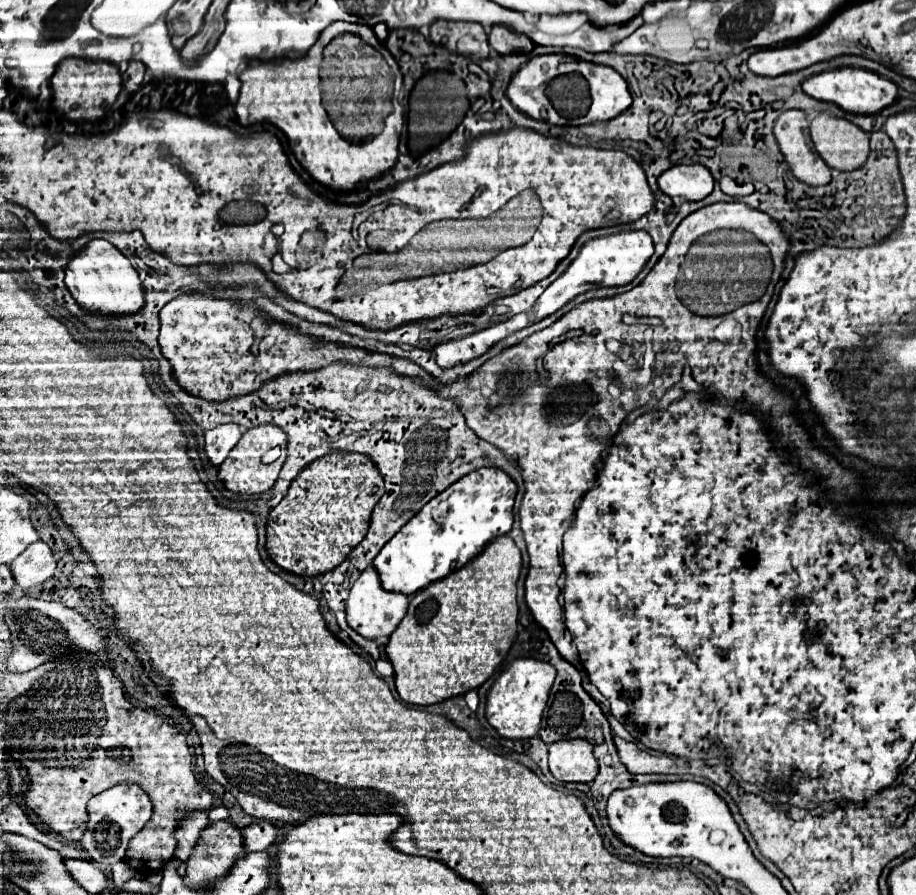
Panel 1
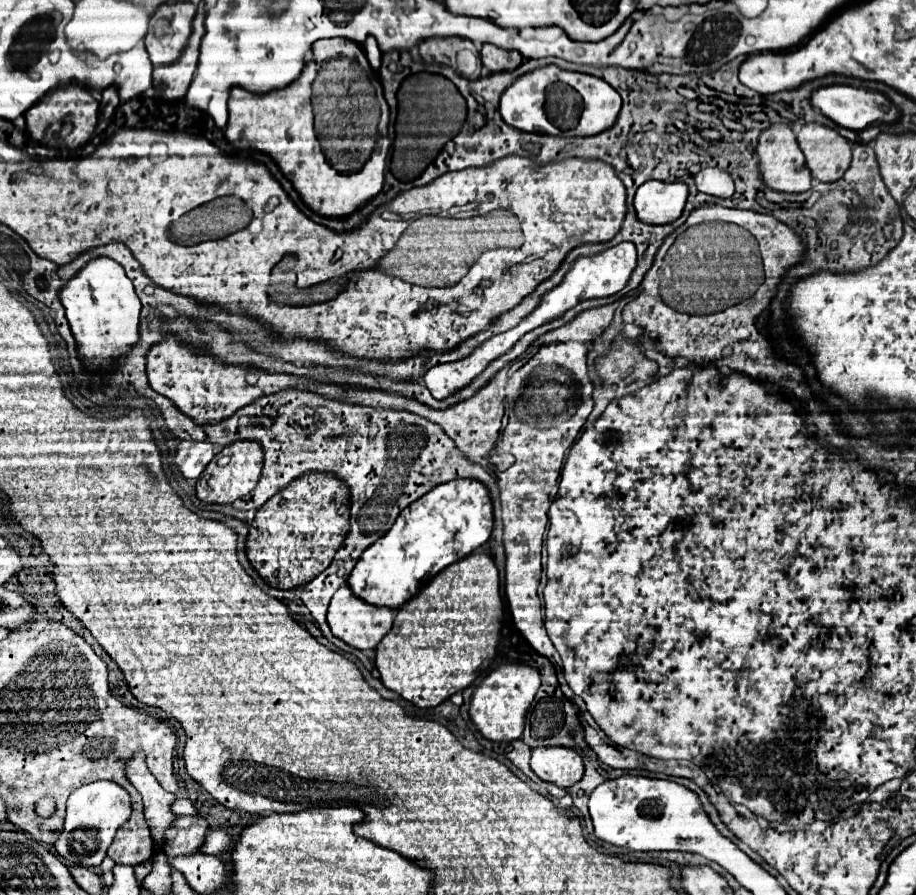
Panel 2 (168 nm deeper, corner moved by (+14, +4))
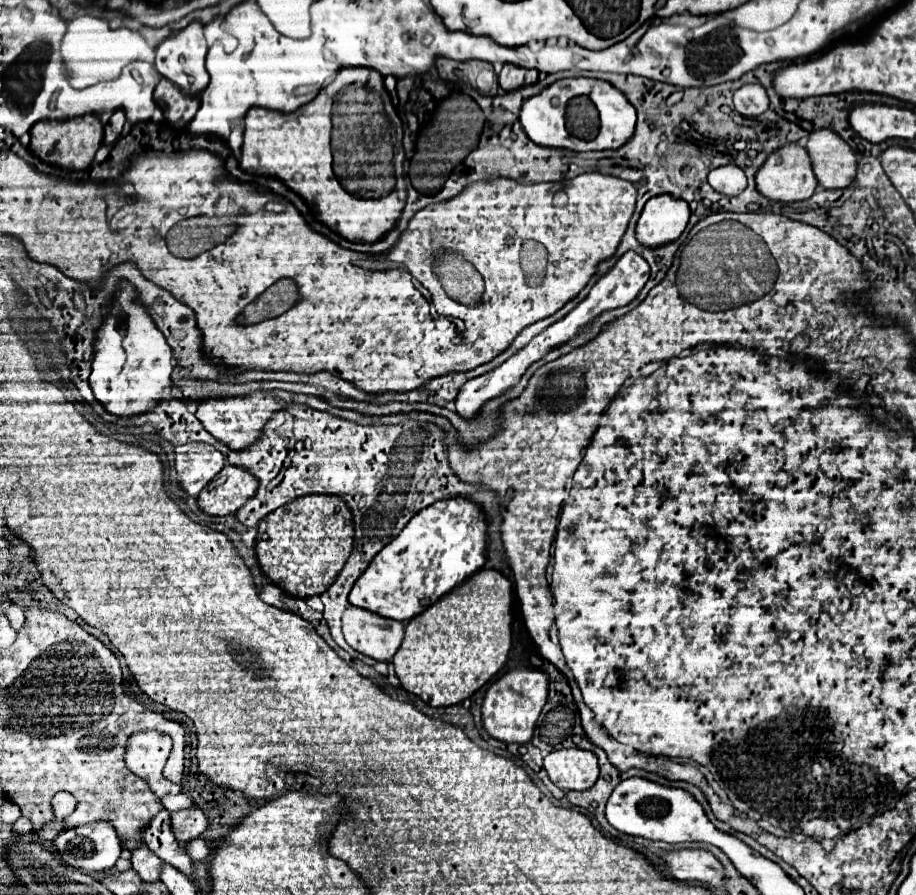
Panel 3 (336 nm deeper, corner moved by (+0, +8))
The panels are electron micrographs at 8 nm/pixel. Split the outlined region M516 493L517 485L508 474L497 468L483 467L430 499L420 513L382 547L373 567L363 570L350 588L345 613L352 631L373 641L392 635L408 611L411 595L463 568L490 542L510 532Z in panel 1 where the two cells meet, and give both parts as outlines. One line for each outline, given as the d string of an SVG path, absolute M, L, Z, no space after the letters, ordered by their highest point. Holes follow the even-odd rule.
M483 467L483 469L466 474L454 482L447 490L430 499L420 510L420 513L408 520L407 524L402 526L376 555L373 567L380 577L381 586L388 592L411 597L432 582L442 580L452 572L463 568L473 558L481 554L490 542L510 532L513 524L512 510L516 493L517 485L512 481L512 478L502 470L493 467Z
M368 567L350 588L345 602L346 623L365 640L375 641L384 636L389 637L404 619L409 608L409 599L404 594L384 590L376 569Z

